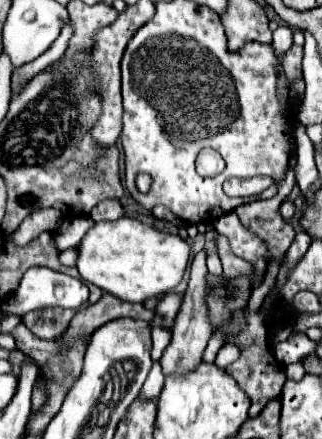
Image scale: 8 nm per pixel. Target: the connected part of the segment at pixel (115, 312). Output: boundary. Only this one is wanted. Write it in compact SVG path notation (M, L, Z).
M105 292L101 300L93 306L77 310L73 320L69 322L69 328L63 334L63 340L71 340L71 336L91 336L105 322L123 316L149 322L153 318L153 310L147 310L143 304L127 304L125 300L119 300Z

